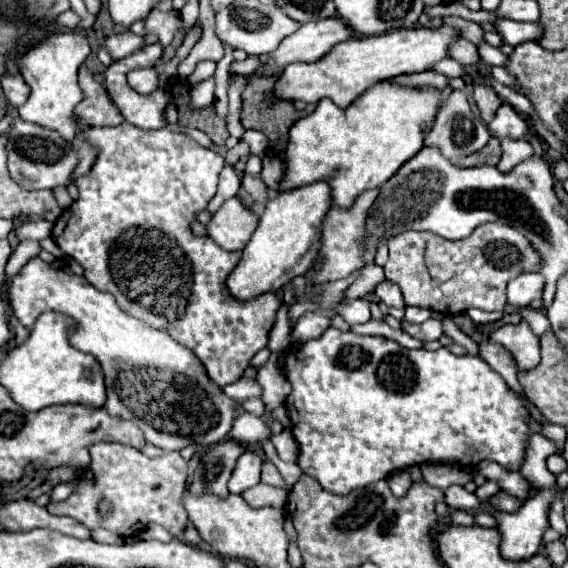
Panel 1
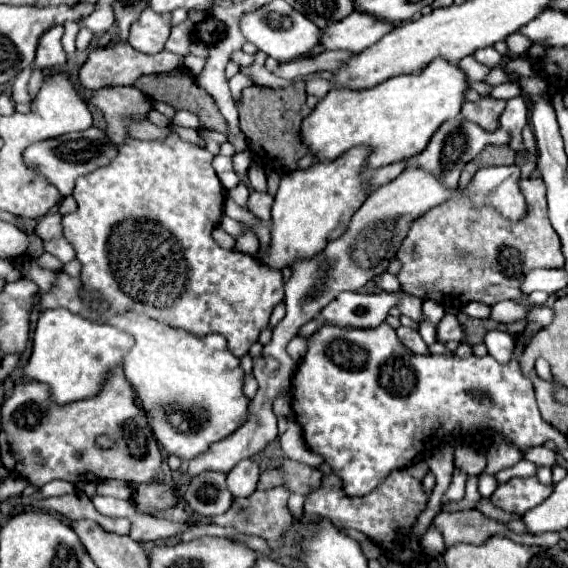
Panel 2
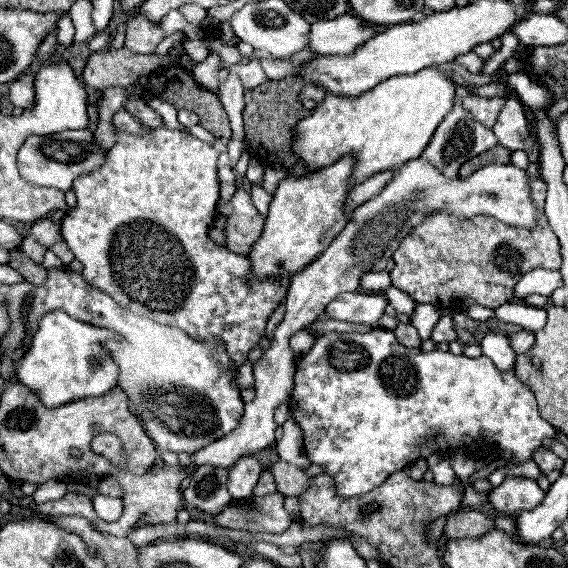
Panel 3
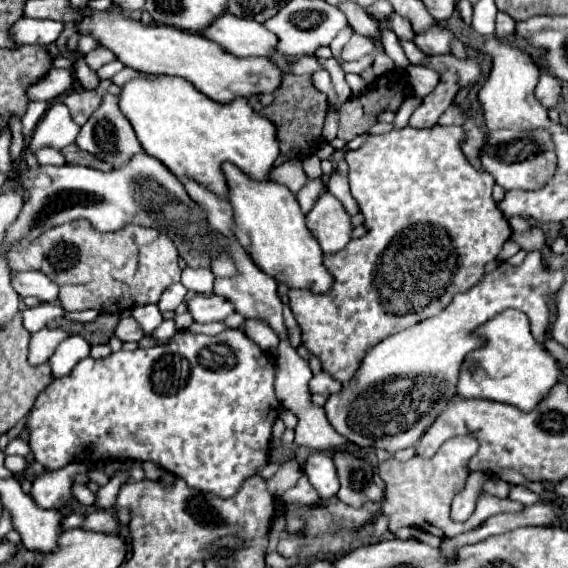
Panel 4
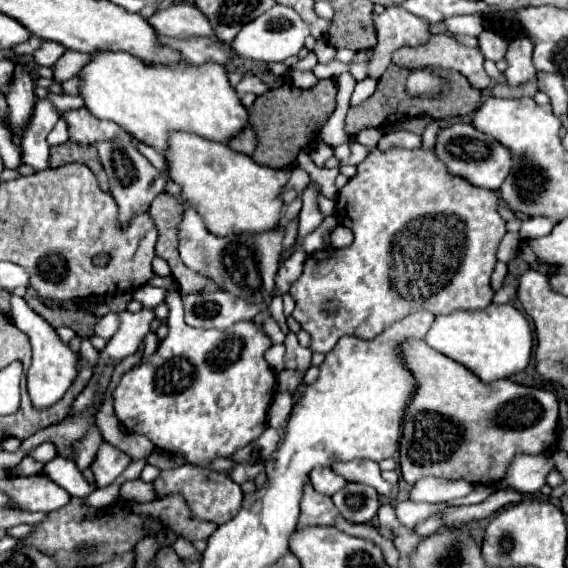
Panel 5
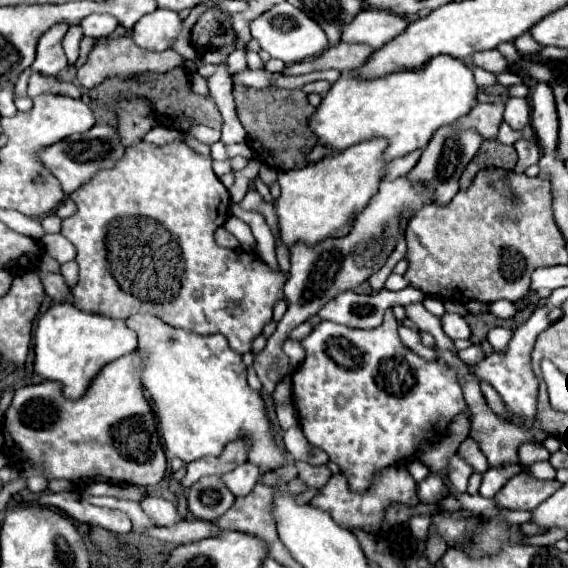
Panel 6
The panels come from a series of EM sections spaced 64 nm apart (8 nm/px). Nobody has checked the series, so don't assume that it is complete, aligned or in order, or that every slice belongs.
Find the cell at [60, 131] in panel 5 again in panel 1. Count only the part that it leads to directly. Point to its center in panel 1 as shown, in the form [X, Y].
[457, 132]

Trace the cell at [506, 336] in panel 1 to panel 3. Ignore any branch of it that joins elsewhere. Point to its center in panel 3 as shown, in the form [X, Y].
[522, 343]

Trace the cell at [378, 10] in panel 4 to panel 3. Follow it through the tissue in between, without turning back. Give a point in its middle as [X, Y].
[196, 15]

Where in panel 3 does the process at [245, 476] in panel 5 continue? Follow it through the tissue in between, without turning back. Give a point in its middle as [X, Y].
[291, 481]

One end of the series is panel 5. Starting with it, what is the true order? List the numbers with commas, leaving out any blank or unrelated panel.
5, 6, 2, 3, 4, 1

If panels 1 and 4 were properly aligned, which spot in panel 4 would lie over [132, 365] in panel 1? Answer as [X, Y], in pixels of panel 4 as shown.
[435, 365]

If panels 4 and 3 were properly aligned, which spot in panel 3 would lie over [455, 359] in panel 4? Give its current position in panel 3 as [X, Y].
[112, 359]

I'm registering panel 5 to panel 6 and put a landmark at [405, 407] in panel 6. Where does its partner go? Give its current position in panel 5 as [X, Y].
[162, 407]

